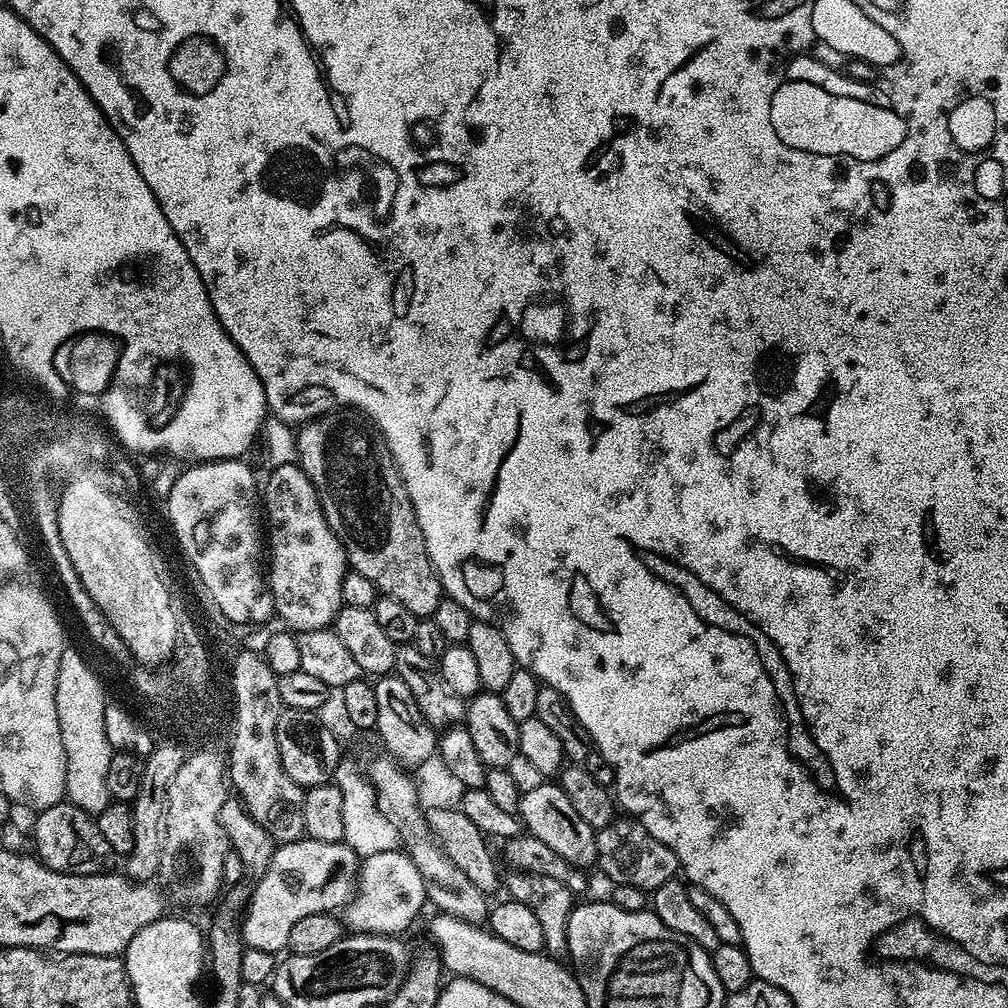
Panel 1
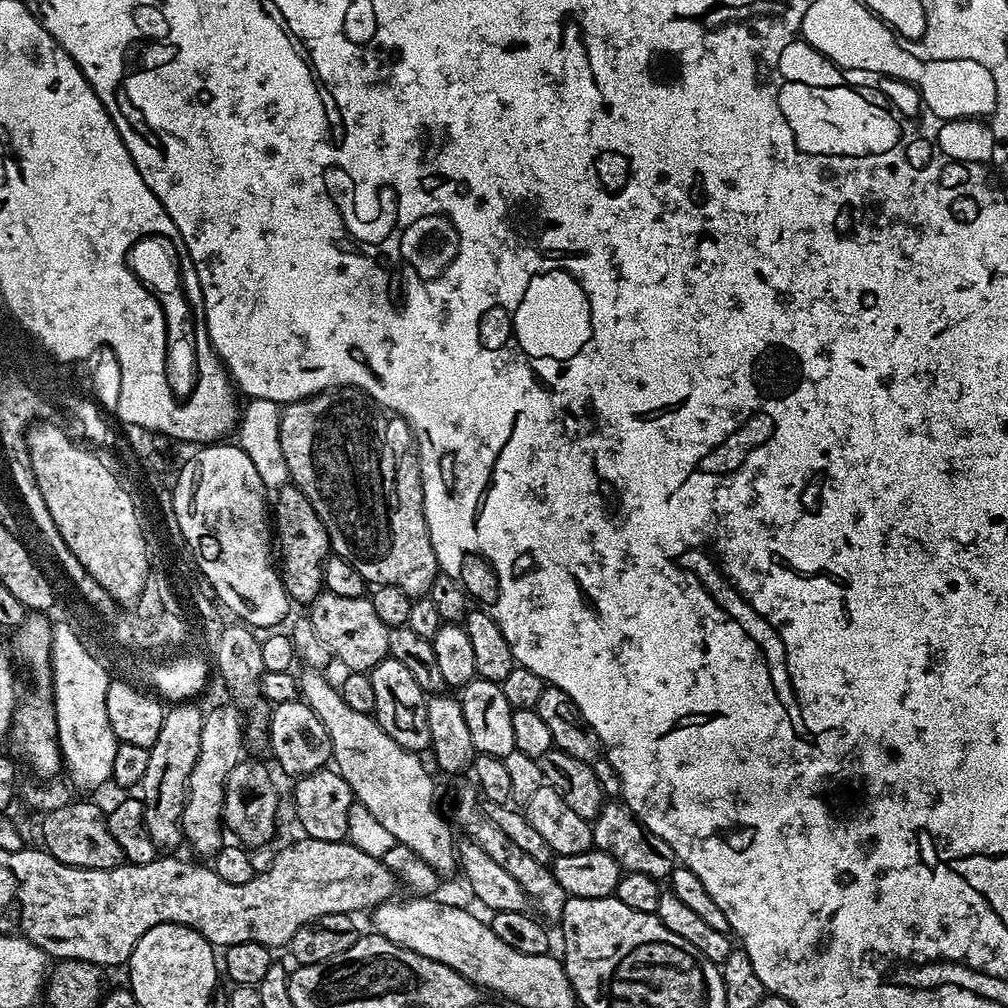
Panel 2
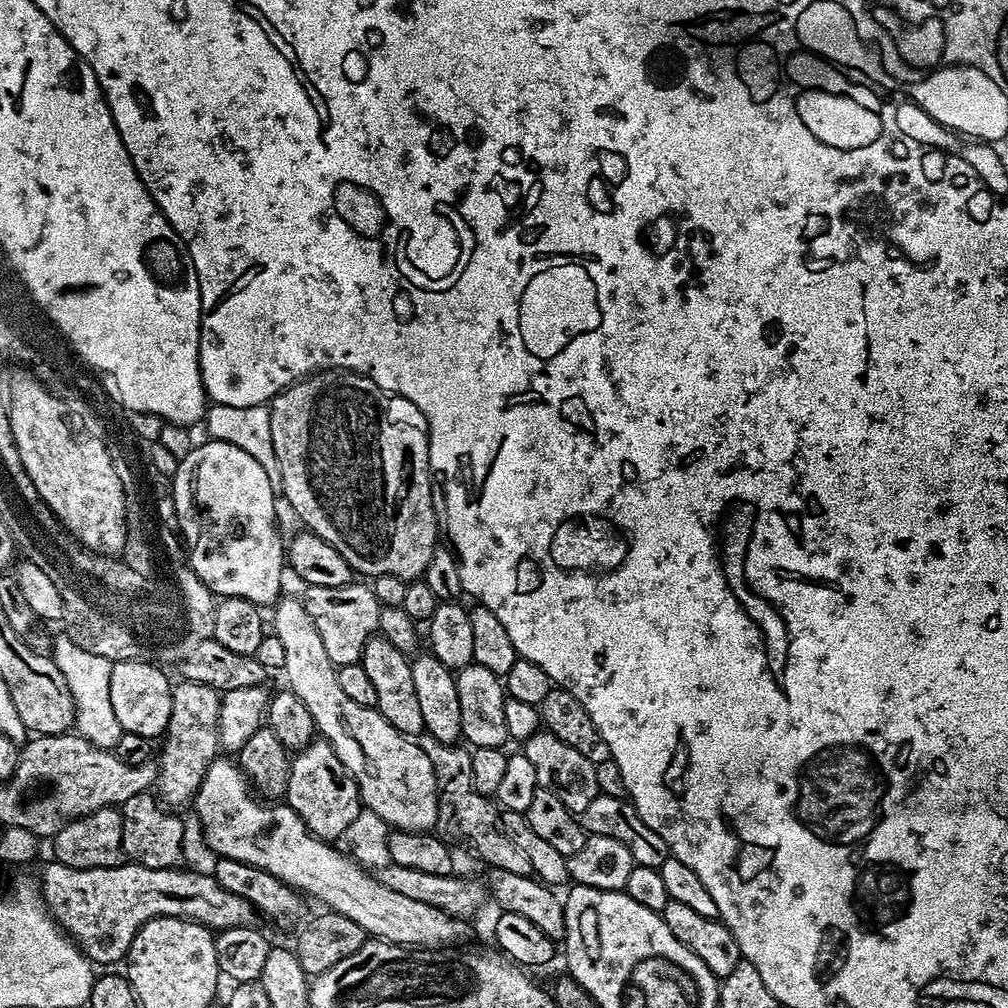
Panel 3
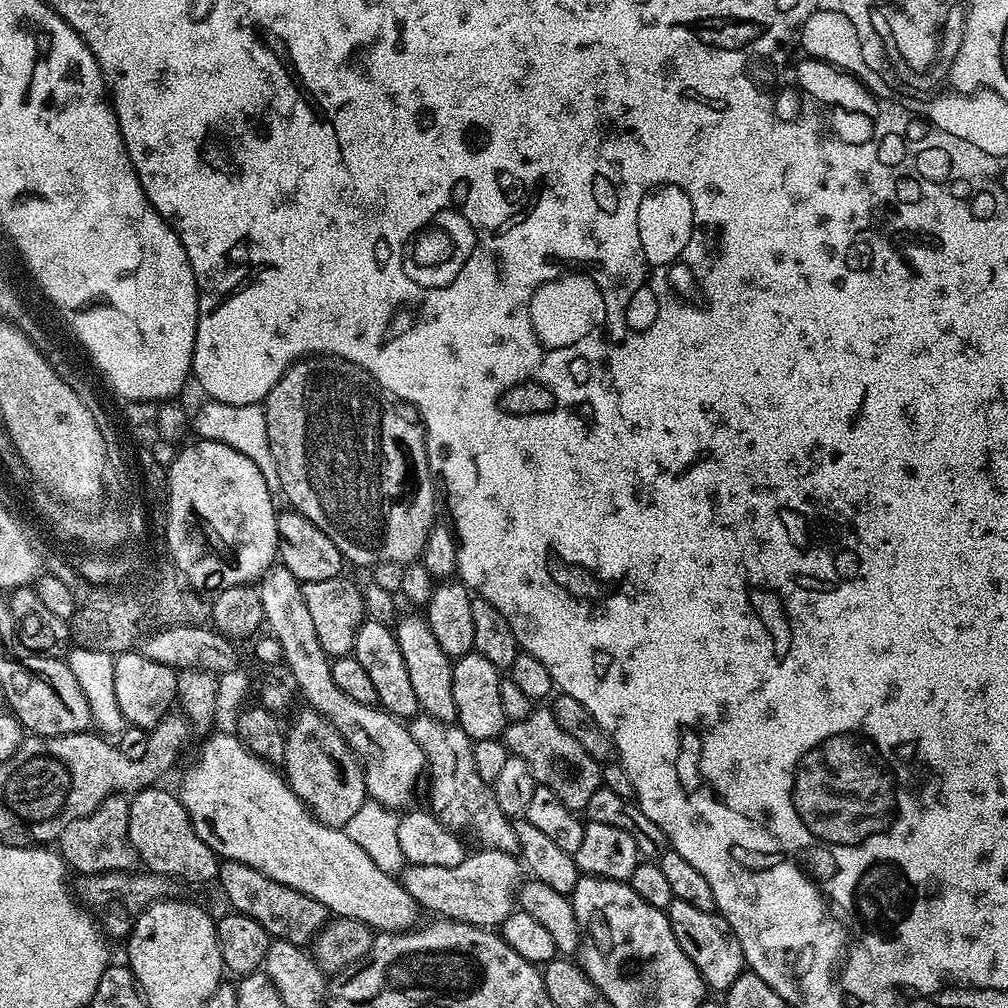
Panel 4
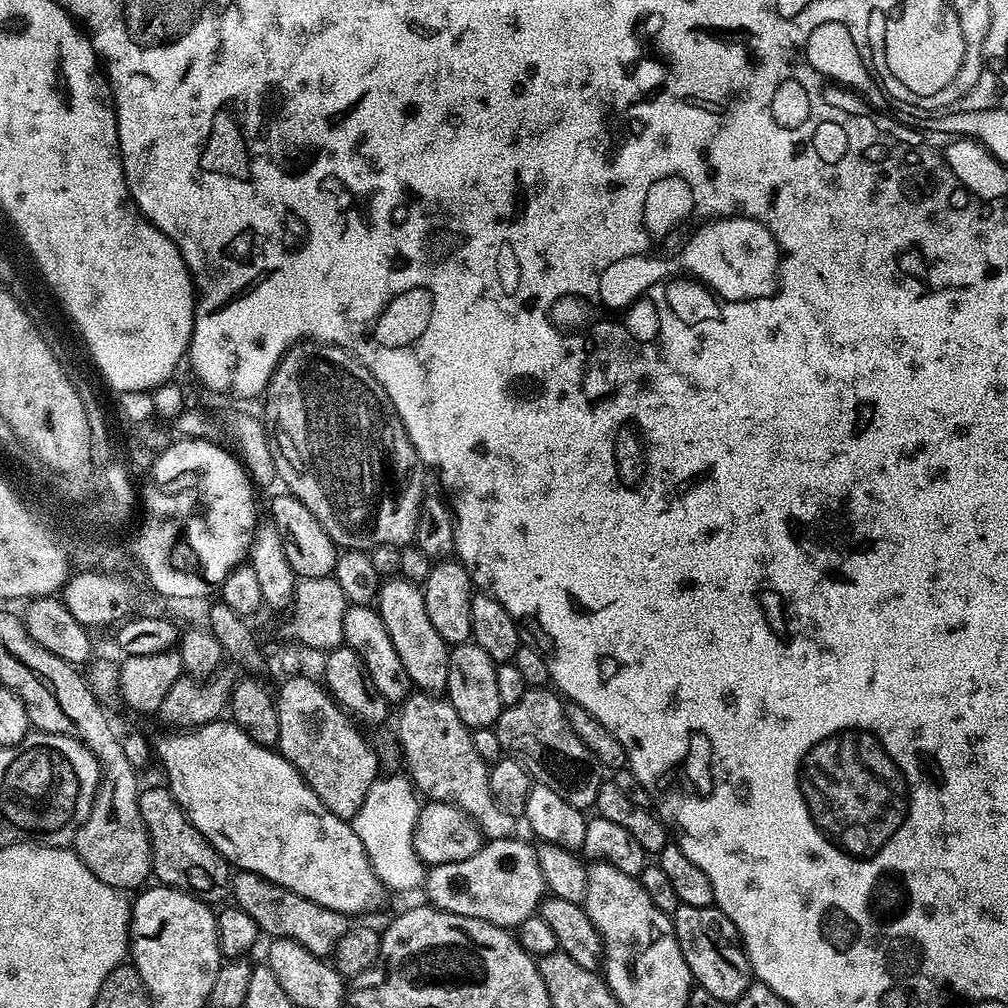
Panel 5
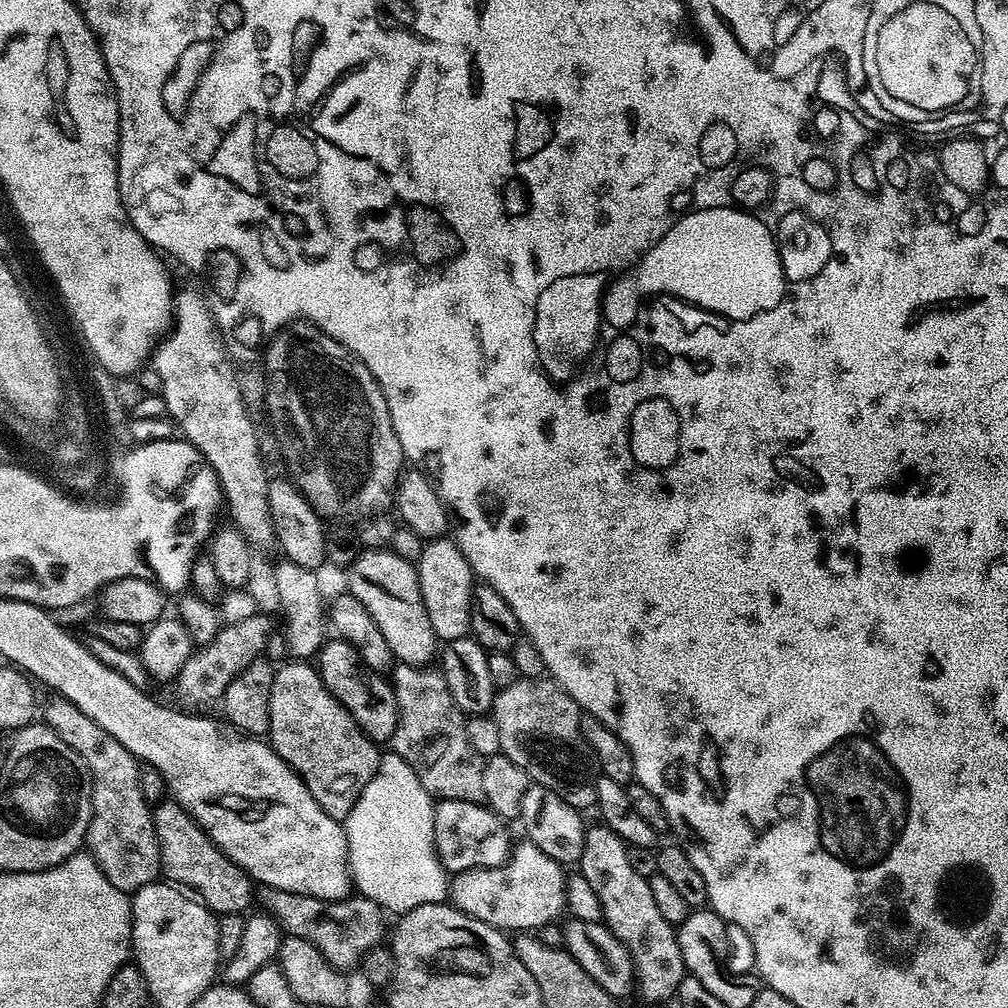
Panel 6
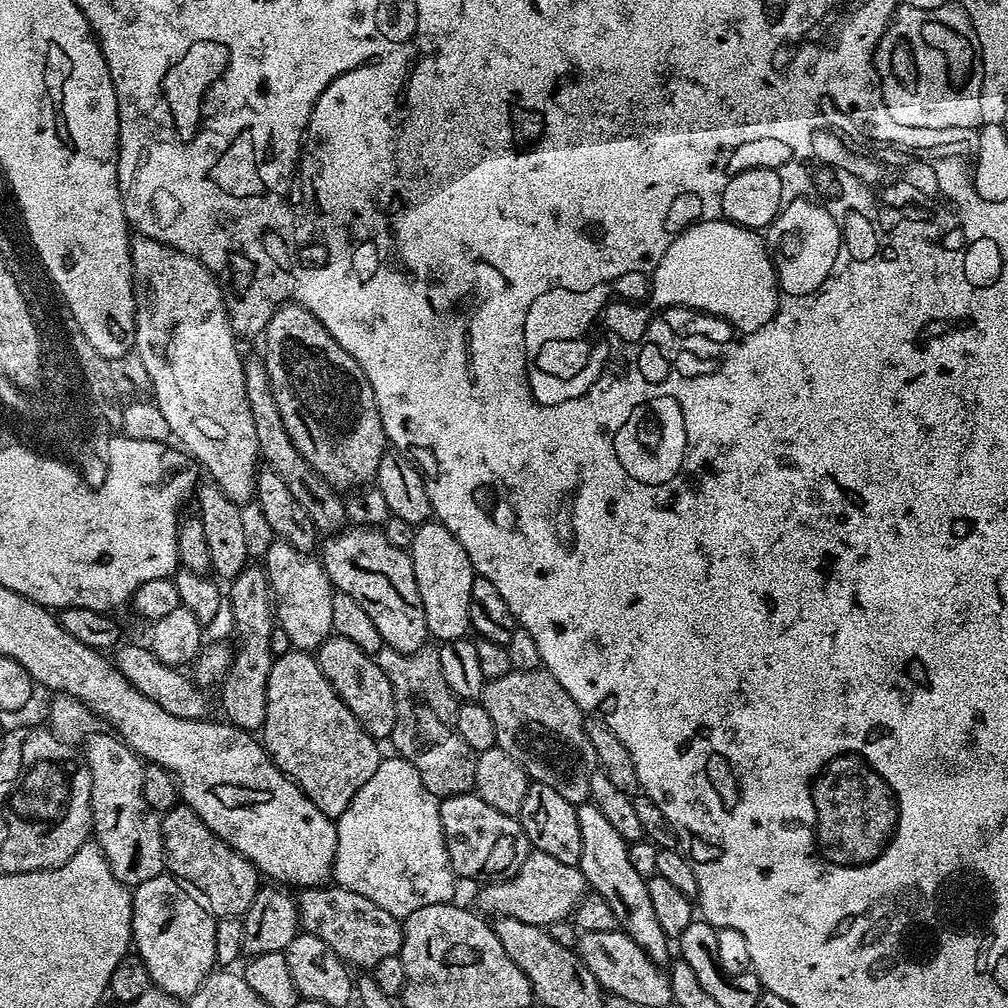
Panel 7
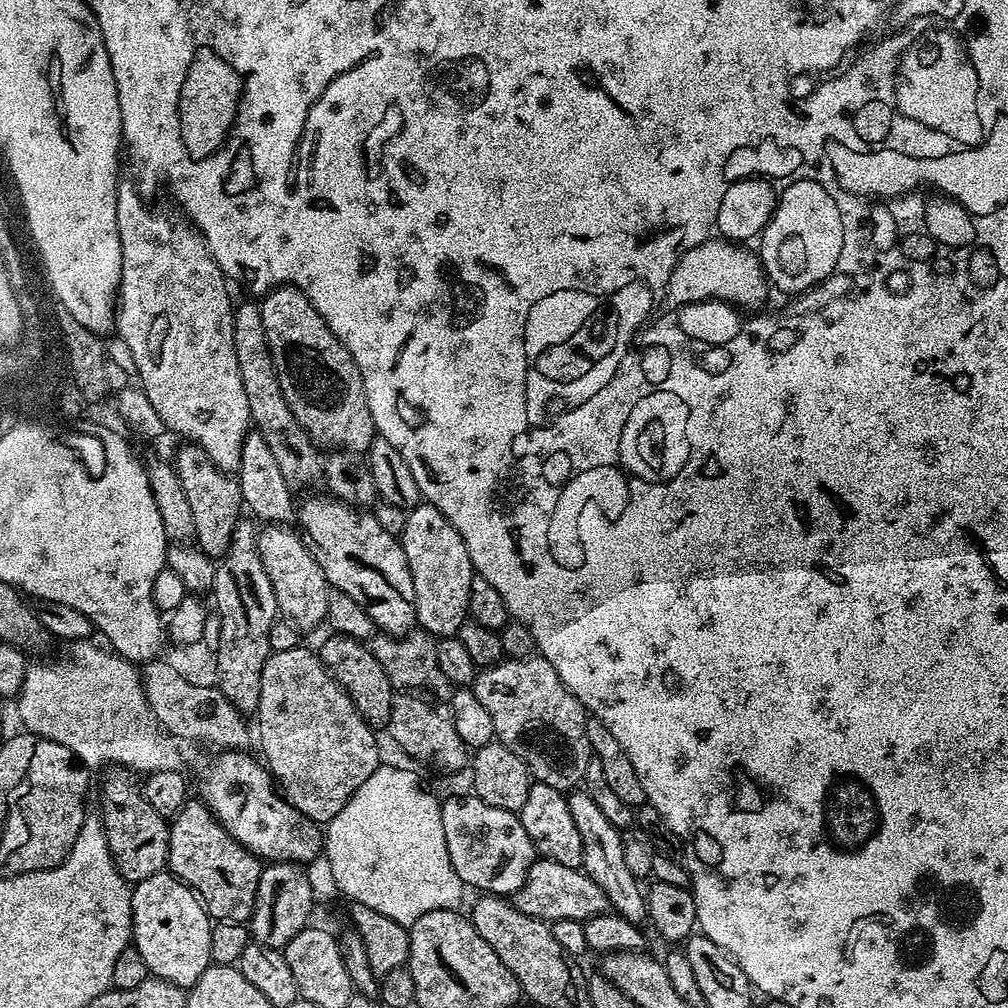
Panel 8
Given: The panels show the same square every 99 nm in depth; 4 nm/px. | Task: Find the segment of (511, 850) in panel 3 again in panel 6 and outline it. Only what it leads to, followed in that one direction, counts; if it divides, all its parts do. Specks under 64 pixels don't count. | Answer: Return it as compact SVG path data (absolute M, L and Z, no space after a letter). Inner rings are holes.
M414 666L395 669L394 687L400 707L398 726L390 741L391 751L396 752L418 774L418 782L437 801L457 800L484 804L486 789L482 787L482 770L485 757L479 756L470 746L464 729L465 717L458 714L454 698L424 698L414 694L424 690L424 676L414 674ZM418 696L418 698L416 698ZM442 700L442 702L440 702Z

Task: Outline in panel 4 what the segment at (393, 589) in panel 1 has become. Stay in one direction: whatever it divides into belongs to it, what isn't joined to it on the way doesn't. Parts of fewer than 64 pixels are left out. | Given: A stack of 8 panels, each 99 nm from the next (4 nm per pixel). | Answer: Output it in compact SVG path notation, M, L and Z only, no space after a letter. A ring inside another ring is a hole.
M323 354L309 355L289 366L262 401L283 498L338 546L349 565L419 561L432 525L438 520L436 492L432 489L434 473L428 466L421 425L411 424L395 406L369 372L349 360Z

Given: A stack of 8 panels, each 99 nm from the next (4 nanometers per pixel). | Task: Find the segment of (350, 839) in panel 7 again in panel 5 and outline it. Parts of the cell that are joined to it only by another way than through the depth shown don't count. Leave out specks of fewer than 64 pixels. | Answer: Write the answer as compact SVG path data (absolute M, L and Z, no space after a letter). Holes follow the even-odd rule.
M380 774L366 794L366 802L362 802L362 810L358 810L356 819L351 821L352 828L358 834L368 855L376 879L385 889L412 892L423 885L426 865L414 850L414 830L421 807L421 797L407 775Z

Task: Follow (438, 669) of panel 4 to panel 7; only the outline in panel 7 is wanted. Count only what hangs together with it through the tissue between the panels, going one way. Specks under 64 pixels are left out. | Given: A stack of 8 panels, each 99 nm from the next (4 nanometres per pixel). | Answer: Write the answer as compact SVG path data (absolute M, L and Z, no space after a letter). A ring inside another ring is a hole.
M359 526L341 530L325 540L328 541L324 544L322 563L333 589L348 592L370 614L387 647L399 652L416 652L429 643L426 610L422 610L412 558L405 549L390 546L383 531Z

